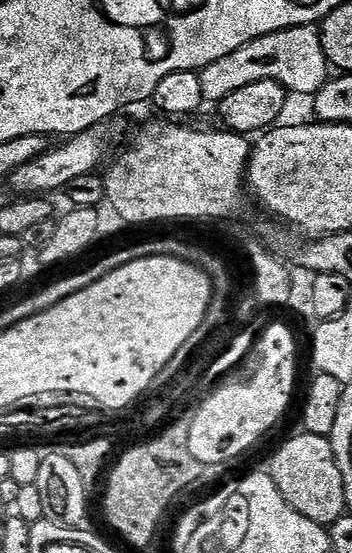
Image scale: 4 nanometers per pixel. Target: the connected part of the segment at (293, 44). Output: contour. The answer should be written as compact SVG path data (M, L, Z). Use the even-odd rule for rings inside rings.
M299 25L293 29L283 29L259 37L238 47L238 51L230 51L230 55L225 55L223 59L218 59L199 70L202 95L208 103L219 103L226 95L230 95L230 91L238 91L238 87L246 87L246 83L258 83L262 79L276 81L292 95L315 95L324 85L329 73L330 66L316 25Z

